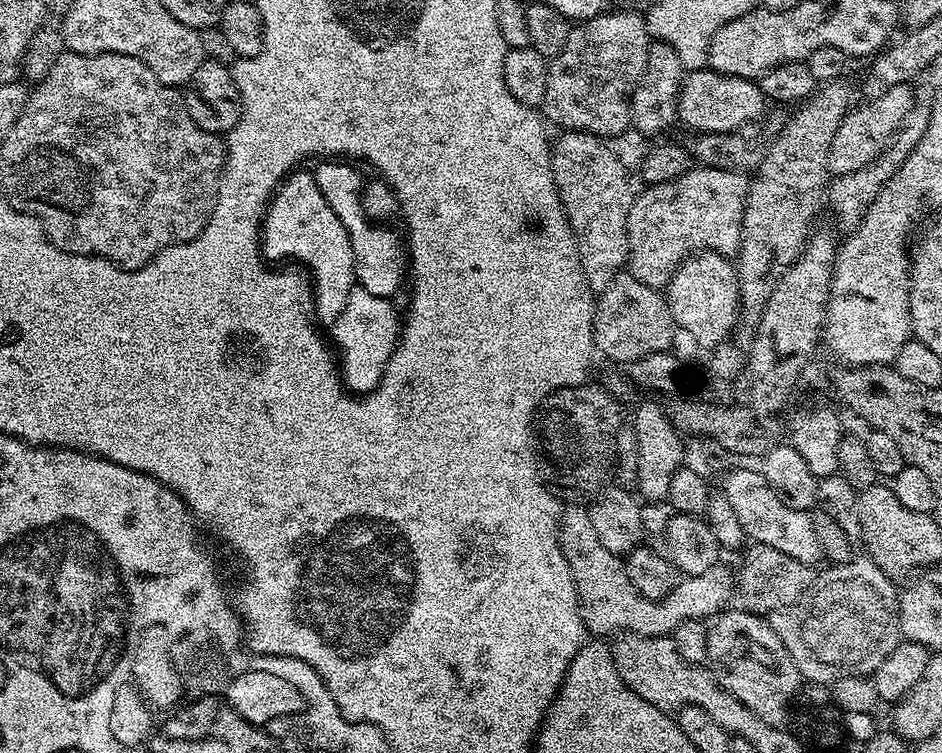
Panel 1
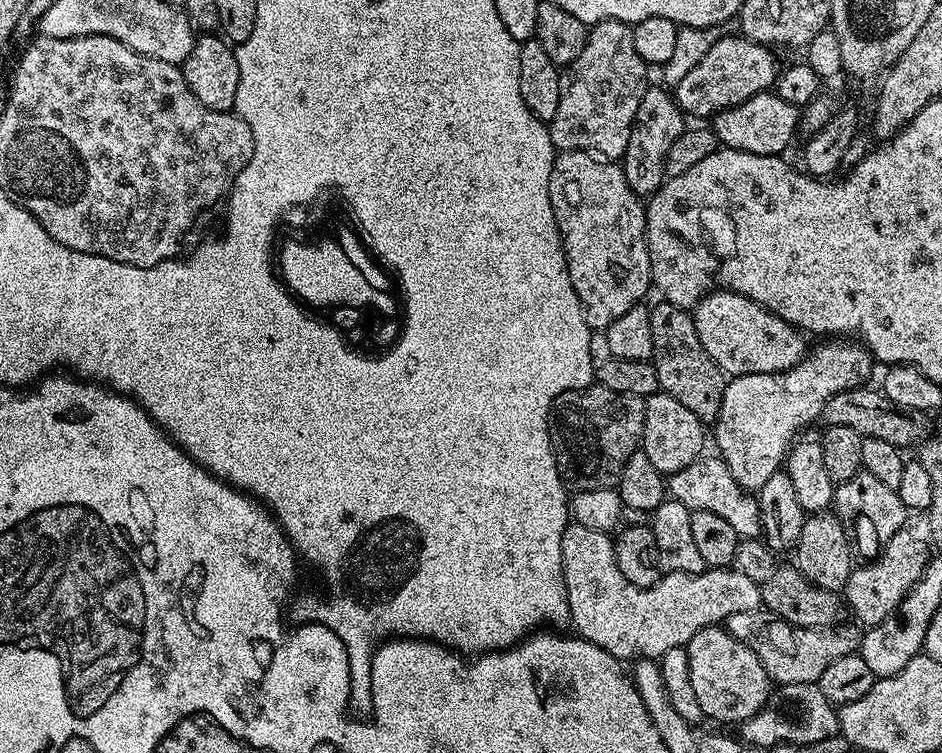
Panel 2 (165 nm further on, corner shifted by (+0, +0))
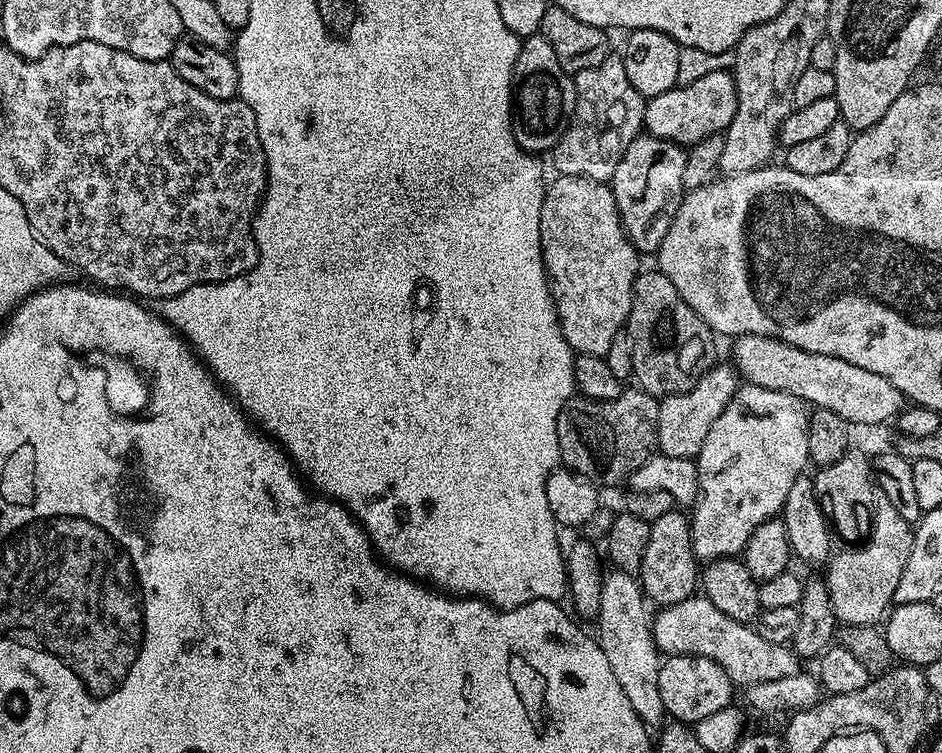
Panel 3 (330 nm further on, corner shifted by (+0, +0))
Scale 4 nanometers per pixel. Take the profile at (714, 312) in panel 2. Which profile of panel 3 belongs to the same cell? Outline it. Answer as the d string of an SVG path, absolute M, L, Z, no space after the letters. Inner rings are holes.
M737 336L731 341L731 363L747 383L794 394L805 405L834 410L849 425L884 424L895 421L896 415L906 407L906 398L882 374L862 370L862 366L850 366L842 358L830 358L830 354L810 354L790 346L778 338L769 336Z

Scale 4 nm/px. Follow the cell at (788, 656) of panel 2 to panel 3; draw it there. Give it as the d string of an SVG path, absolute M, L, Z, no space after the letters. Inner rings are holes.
M693 594L677 604L661 607L651 621L652 638L665 657L701 656L710 658L726 670L733 685L747 686L790 678L801 671L802 664L788 644L775 644L762 638L755 627L738 622L702 594Z

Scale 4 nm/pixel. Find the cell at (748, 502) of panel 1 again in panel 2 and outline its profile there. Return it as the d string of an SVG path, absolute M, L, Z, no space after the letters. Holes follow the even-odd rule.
M701 455L700 459L690 462L690 466L682 466L682 470L667 477L667 495L673 500L682 502L693 512L709 512L718 514L718 518L726 518L726 522L730 522L730 526L734 526L734 530L741 538L759 537L762 529L757 497L741 488L734 478L734 474L730 474L726 462L721 460L719 455L708 455Z

